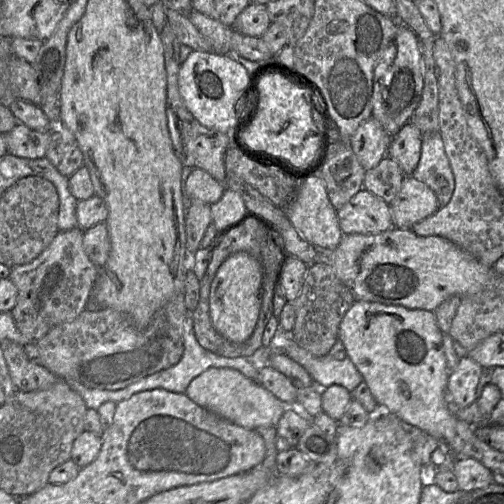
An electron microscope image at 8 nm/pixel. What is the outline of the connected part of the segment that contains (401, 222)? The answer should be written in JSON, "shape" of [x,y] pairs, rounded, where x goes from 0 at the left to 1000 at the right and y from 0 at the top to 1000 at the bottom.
{"shape":[[[804,349],[792,383],[772,405],[782,450],[817,454],[873,411],[863,383],[819,349]]]}

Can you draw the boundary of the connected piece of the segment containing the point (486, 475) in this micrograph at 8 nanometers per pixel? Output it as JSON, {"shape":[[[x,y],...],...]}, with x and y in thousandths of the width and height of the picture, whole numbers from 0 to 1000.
{"shape":[[[907,909],[895,929],[911,972],[931,976],[980,956],[978,938],[942,909]]]}

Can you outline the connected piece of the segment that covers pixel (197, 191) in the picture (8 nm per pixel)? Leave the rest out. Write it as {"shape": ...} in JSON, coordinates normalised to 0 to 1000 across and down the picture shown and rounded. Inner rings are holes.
{"shape":[[[385,333],[375,343],[365,365],[365,387],[373,399],[397,399],[413,407],[435,399],[444,379],[444,365],[395,333]]]}

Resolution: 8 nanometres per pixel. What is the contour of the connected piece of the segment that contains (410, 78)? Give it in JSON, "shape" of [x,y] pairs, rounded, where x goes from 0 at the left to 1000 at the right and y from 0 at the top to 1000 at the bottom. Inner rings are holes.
{"shape":[[[792,48],[786,73],[768,91],[746,129],[740,161],[738,232],[782,272],[813,240],[833,204],[841,175],[833,79],[812,54]]]}

